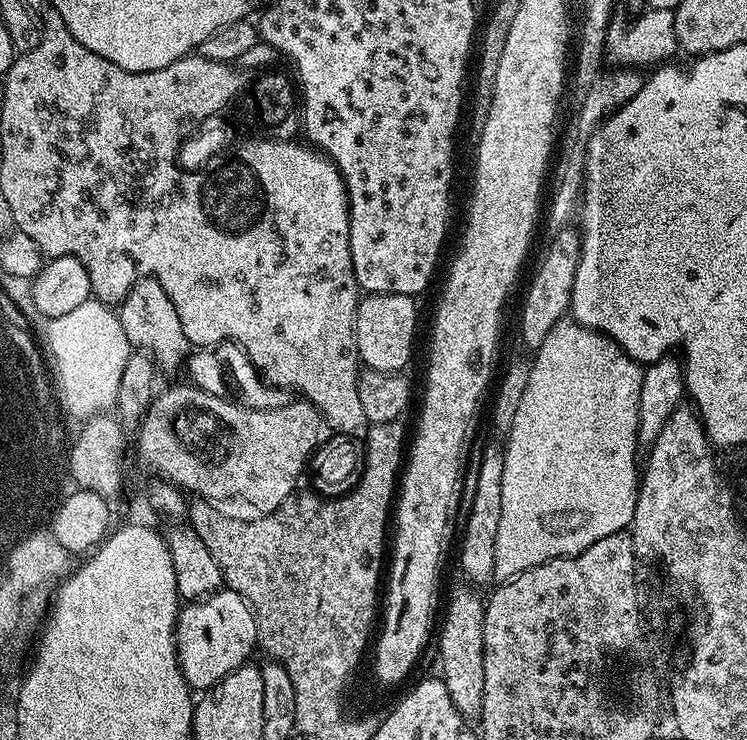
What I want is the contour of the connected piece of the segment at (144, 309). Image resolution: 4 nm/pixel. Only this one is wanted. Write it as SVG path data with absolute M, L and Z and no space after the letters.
M145 278L126 294L126 298L118 305L118 315L122 322L122 330L126 330L126 338L133 349L142 351L154 358L159 371L172 372L181 367L190 355L190 345L182 330L182 322L178 322L178 310L170 298L166 298L166 290L157 280Z

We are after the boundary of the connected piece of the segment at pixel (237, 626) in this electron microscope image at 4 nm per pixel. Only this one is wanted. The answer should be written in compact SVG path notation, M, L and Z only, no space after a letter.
M219 590L203 599L185 603L180 609L180 615L176 618L176 655L188 687L193 690L212 688L226 674L230 674L236 668L241 668L251 657L248 655L252 651L255 653L257 648L256 619L252 609L234 591Z

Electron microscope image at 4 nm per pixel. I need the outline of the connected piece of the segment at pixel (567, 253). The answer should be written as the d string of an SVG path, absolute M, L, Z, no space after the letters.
M572 226L561 227L555 234L557 236L549 242L548 249L545 250L544 257L540 260L540 269L533 274L532 281L528 284L528 293L524 296L524 305L520 308L520 340L529 350L538 349L542 346L542 342L546 342L546 334L550 334L550 330L559 320L565 319L572 302L572 291L574 290L576 271L580 261L582 236L577 229L575 232Z

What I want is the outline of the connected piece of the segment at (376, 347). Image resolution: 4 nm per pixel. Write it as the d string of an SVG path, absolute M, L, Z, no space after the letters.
M368 294L357 303L356 349L365 369L397 374L405 371L416 340L416 303L413 297L402 294Z

